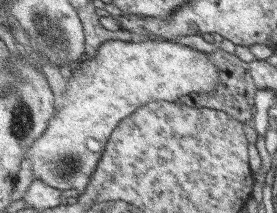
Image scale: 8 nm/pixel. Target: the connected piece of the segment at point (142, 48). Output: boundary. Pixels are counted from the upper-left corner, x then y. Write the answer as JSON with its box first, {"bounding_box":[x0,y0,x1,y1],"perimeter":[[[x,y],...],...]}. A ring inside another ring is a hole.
{"bounding_box":[28,39,220,192],"perimeter":[[[150,39],[149,41],[139,41],[139,42],[125,42],[123,40],[113,40],[108,41],[101,45],[99,53],[97,56],[87,58],[82,62],[78,63],[78,66],[75,69],[71,70],[68,74],[65,75],[66,81],[66,91],[62,98],[57,100],[57,105],[59,106],[59,112],[57,115],[54,115],[52,120],[49,123],[49,128],[47,132],[44,132],[44,135],[37,139],[31,148],[31,152],[28,153],[28,162],[32,164],[32,169],[35,172],[34,176],[36,179],[43,179],[45,184],[57,188],[57,190],[71,190],[72,188],[76,191],[83,192],[87,188],[87,184],[92,178],[95,168],[100,164],[100,160],[104,157],[104,152],[106,151],[109,139],[114,133],[113,130],[121,124],[121,121],[124,121],[125,118],[135,114],[142,106],[149,104],[150,102],[155,102],[159,100],[166,100],[167,102],[175,102],[181,98],[181,96],[187,96],[191,93],[201,93],[201,92],[211,92],[216,88],[216,85],[220,84],[220,70],[205,56],[205,53],[193,50],[189,46],[183,46],[183,44],[176,44],[173,41],[156,41]]]}

